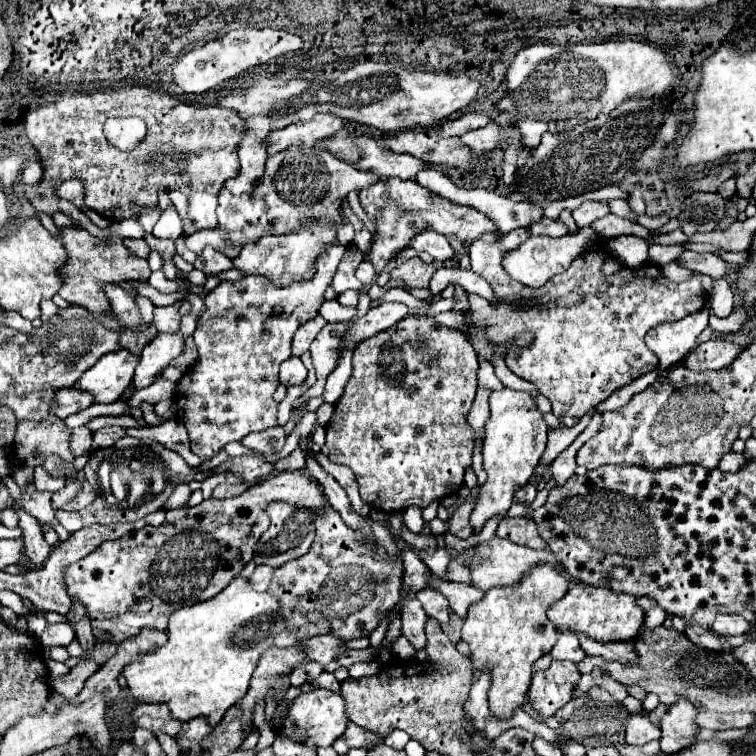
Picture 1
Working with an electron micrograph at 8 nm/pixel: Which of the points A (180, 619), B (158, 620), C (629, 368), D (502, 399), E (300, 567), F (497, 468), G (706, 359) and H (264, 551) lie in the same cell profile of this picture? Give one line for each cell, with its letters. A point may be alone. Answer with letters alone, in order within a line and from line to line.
A
B
C
D F
E
G
H

